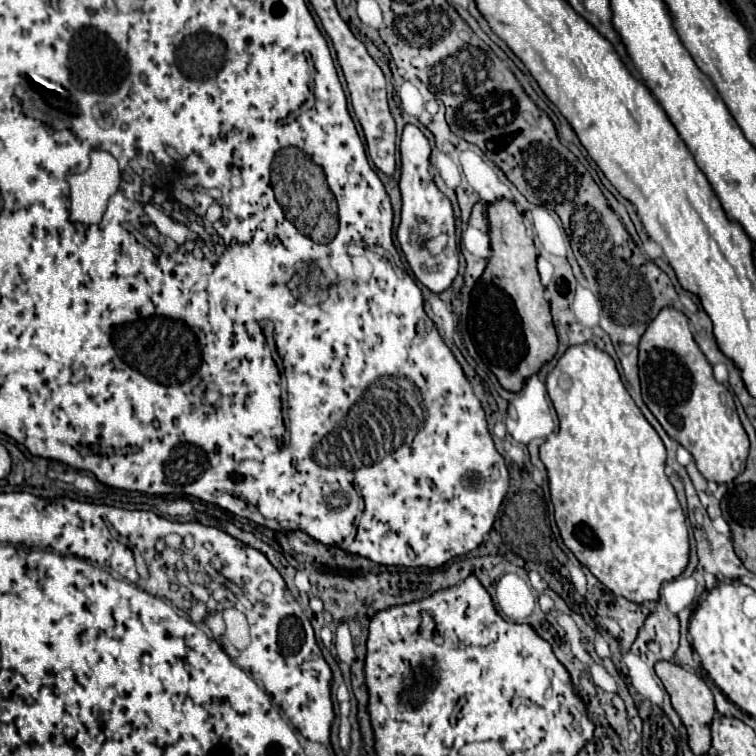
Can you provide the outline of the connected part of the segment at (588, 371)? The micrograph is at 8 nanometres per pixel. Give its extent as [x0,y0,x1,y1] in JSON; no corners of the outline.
[539,344,689,604]

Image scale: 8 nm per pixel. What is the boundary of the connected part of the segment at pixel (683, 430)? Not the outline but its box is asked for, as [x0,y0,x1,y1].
[639,308,749,484]

